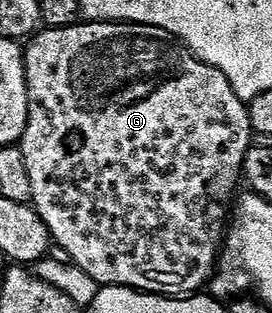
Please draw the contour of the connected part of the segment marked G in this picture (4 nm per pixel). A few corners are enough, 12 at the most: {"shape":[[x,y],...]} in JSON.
{"shape":[[160,27],[43,28],[20,148],[99,287],[197,294],[252,148]]}

